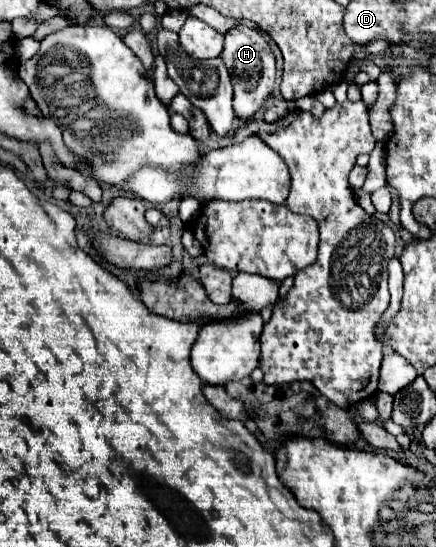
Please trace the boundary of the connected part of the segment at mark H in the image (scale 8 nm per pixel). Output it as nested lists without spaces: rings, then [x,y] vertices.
[[[238,24],[236,28],[228,30],[226,44],[224,44],[220,58],[230,70],[230,78],[234,86],[234,112],[240,120],[248,122],[272,98],[272,90],[276,82],[274,54],[258,28],[252,28],[248,24]]]

